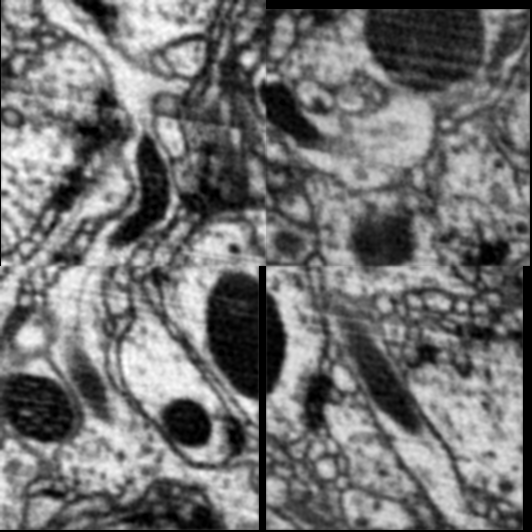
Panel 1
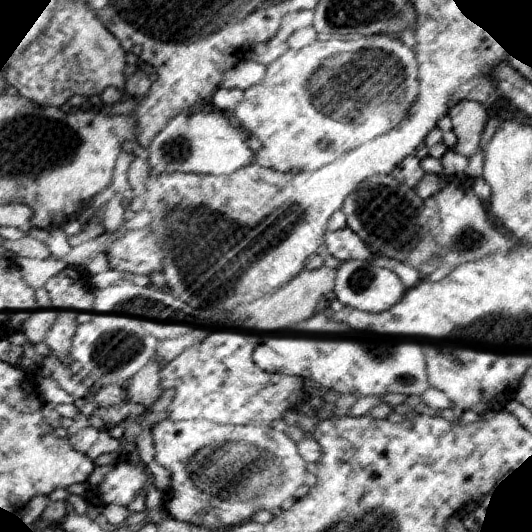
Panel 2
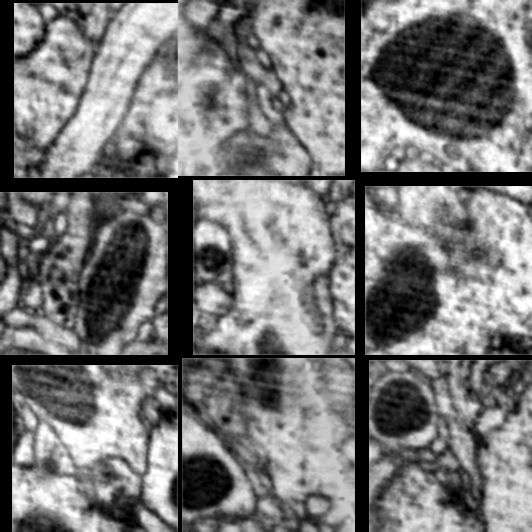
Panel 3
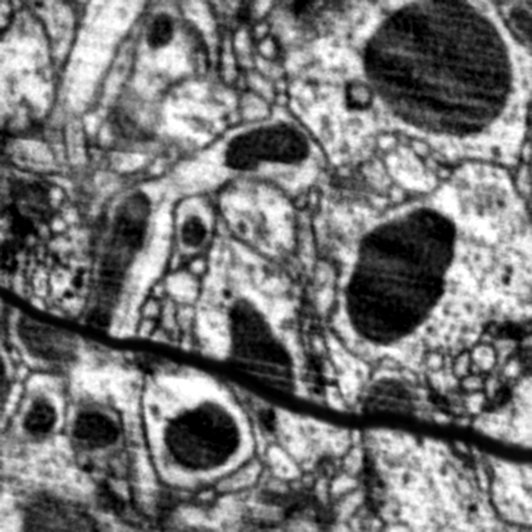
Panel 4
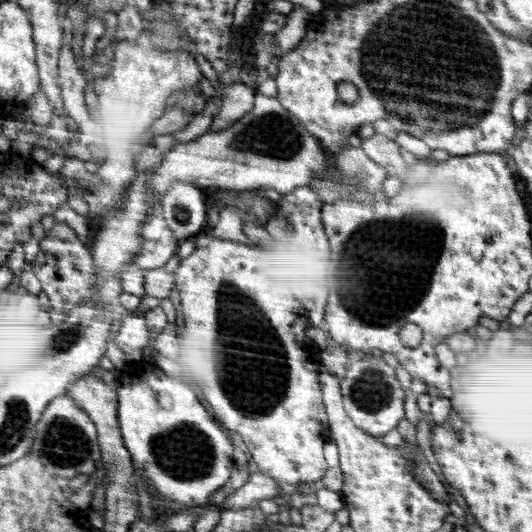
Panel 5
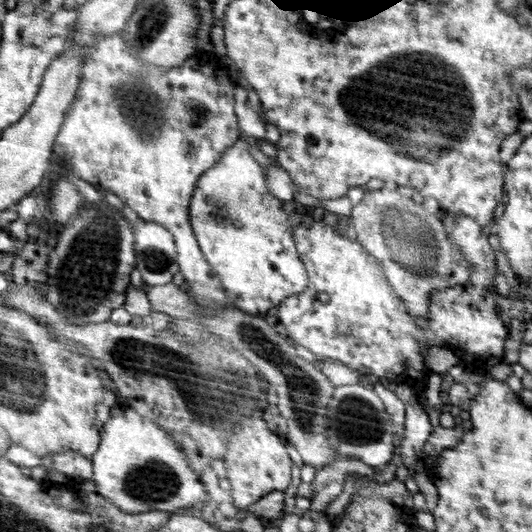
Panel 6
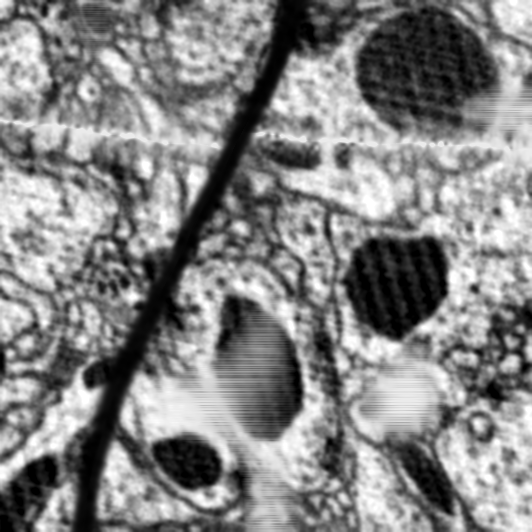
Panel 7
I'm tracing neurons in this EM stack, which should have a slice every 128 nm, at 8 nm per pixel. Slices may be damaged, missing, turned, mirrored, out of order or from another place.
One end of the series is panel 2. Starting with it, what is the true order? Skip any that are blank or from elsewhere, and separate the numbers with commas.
2, 6, 3, 4, 5, 7, 1

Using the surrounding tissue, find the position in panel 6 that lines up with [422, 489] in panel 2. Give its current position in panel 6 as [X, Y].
[325, 81]

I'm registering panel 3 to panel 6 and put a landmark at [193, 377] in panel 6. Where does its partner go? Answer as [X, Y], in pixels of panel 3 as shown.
[238, 377]

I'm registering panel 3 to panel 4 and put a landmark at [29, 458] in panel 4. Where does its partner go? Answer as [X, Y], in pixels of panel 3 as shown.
[31, 501]

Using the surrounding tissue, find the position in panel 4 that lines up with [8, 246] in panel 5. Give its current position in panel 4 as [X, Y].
[20, 266]

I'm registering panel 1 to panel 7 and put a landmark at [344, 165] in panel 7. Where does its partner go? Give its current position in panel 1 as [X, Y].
[329, 127]

